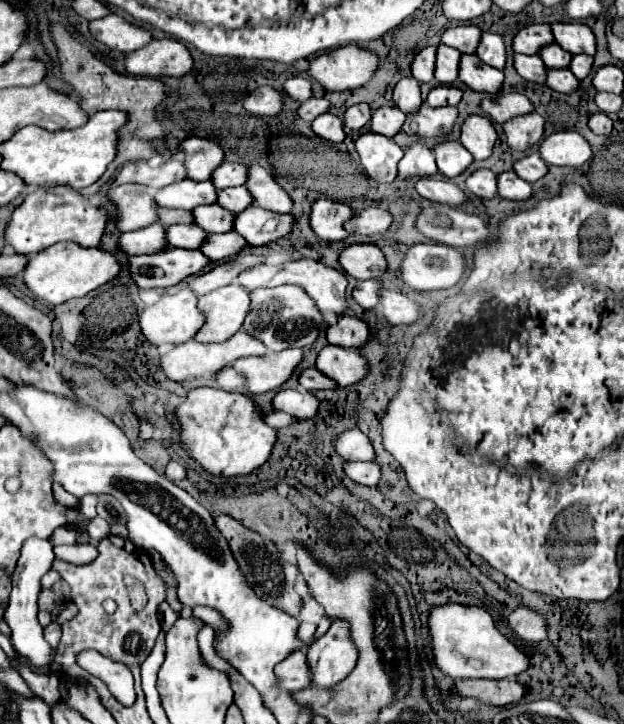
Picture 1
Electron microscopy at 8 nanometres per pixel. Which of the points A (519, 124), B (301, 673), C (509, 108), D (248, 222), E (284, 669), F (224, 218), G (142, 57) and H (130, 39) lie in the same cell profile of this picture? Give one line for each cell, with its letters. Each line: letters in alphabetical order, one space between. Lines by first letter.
A
B E
C
D
F
G
H

